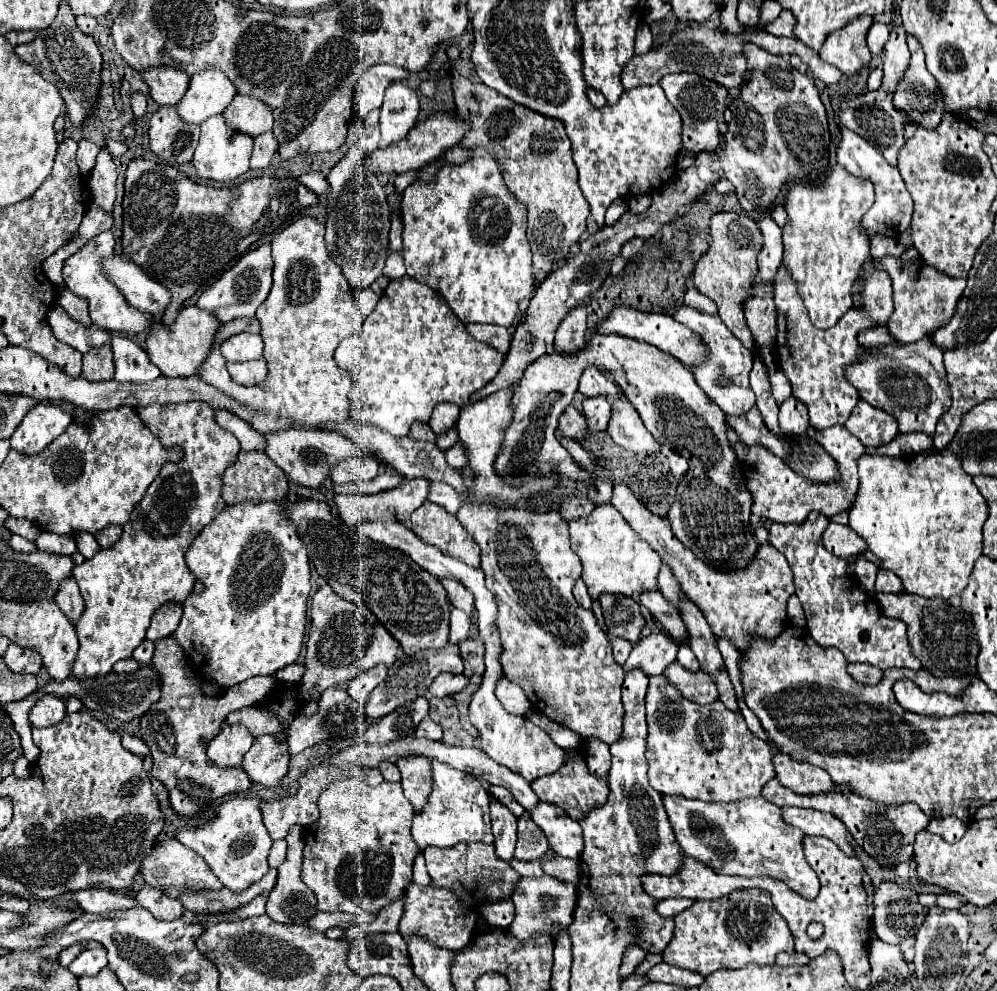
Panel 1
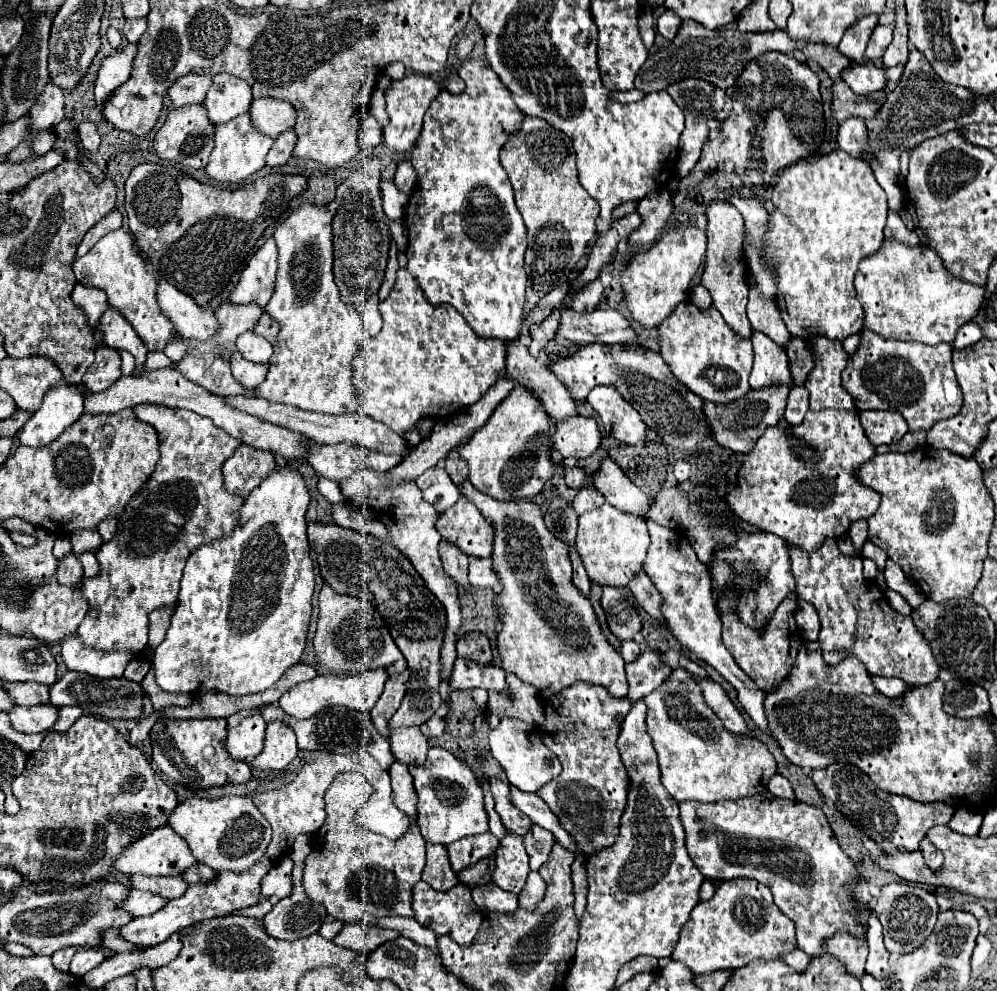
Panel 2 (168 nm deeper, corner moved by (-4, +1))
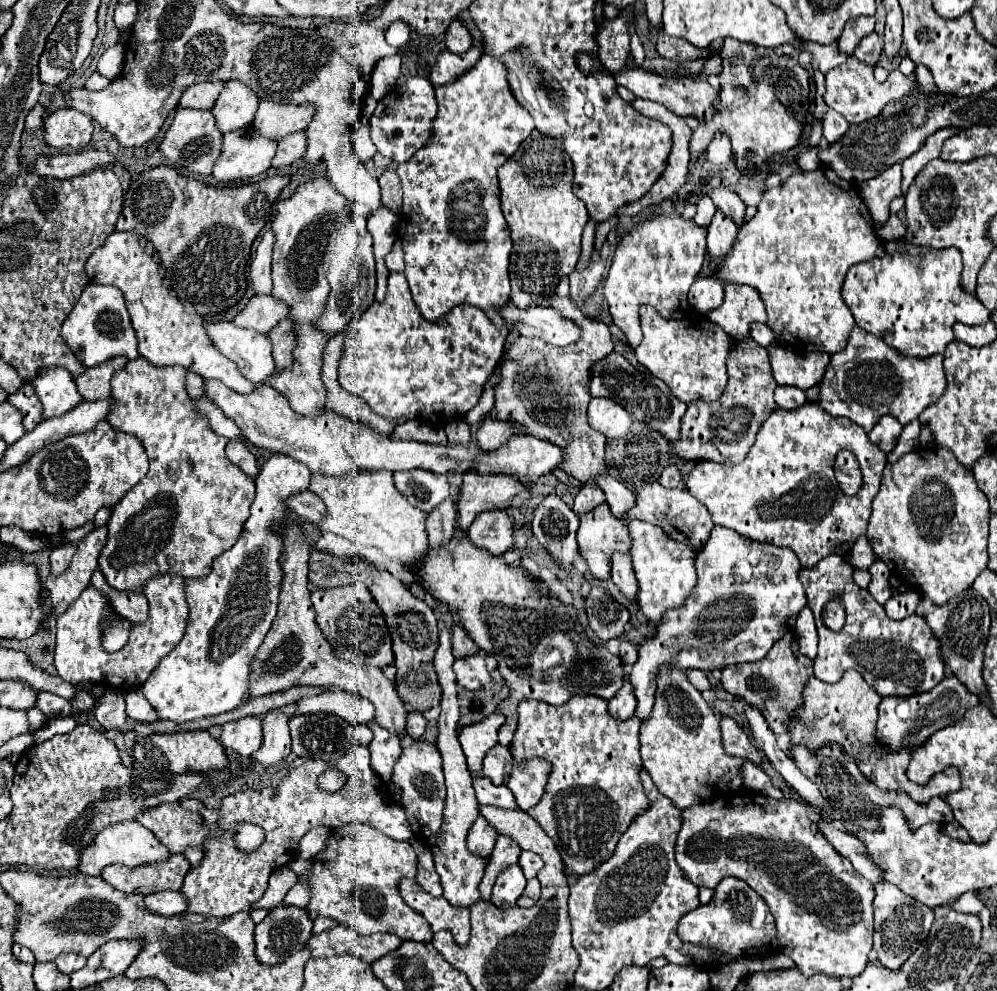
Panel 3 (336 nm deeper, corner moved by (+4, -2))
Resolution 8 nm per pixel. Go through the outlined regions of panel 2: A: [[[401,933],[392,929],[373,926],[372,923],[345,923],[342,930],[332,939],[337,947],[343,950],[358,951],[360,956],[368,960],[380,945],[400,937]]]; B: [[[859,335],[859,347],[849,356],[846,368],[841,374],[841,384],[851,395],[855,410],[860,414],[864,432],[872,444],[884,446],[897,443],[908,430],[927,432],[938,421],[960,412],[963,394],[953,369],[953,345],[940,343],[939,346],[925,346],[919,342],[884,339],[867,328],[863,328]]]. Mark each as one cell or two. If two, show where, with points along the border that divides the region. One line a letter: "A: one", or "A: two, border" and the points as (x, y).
A: one
B: two, border (859, 412), (872, 409), (895, 410), (901, 415), (909, 429)

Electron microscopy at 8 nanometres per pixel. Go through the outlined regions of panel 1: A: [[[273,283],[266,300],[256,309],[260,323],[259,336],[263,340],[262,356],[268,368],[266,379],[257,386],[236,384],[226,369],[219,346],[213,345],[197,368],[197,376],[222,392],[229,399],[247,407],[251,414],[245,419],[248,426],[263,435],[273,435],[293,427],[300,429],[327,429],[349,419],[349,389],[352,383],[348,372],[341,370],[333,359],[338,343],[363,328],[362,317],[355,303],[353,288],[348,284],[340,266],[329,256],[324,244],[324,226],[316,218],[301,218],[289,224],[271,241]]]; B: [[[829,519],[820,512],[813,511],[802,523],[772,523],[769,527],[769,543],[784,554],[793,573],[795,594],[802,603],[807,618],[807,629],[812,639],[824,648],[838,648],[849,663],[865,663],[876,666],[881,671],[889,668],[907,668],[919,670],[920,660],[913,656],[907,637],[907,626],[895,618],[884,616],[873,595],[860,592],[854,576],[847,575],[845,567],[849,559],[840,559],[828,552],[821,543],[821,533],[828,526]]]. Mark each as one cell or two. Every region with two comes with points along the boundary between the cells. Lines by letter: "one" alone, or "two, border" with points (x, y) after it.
A: one
B: one

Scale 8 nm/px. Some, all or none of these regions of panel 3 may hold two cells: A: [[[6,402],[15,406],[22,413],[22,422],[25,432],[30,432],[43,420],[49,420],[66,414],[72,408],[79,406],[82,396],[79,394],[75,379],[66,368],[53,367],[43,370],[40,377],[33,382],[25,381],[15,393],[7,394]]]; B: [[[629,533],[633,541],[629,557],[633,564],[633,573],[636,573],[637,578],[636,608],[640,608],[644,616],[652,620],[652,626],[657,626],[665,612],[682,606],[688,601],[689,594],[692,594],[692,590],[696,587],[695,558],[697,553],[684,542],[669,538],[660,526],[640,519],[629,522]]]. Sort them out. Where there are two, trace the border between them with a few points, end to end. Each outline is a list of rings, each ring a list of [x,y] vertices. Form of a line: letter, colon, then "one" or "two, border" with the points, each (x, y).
A: two, border (33, 382), (33, 391), (39, 399), (43, 419)
B: one

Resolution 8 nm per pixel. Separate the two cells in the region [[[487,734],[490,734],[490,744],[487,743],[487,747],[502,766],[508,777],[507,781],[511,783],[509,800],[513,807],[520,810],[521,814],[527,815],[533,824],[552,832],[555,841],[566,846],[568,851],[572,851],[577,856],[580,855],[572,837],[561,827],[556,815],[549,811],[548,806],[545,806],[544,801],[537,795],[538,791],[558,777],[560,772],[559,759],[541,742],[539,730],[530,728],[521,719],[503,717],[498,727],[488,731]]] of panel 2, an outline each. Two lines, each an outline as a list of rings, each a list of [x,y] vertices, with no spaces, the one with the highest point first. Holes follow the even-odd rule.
[[[503,717],[498,727],[487,734],[490,734],[490,744],[487,743],[487,747],[502,766],[511,786],[529,794],[538,794],[544,785],[558,777],[560,764],[557,755],[541,742],[539,730],[530,728],[521,719]]]
[[[510,786],[509,800],[513,807],[520,810],[521,814],[527,815],[533,824],[552,832],[555,841],[566,846],[568,851],[572,851],[577,856],[580,855],[572,837],[561,827],[556,815],[549,811],[548,806],[545,806],[544,801],[537,794],[529,794],[520,791],[518,787]]]

